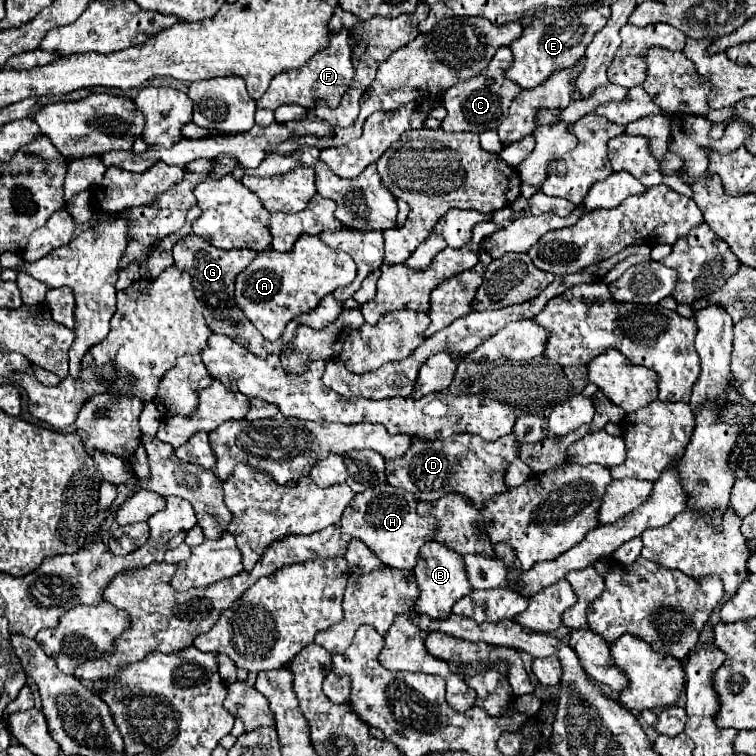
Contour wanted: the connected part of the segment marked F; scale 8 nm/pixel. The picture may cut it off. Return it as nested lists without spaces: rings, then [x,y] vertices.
[[[338,32],[338,34],[332,34],[332,42],[328,42],[328,50],[324,50],[324,54],[316,54],[316,58],[308,62],[308,66],[302,66],[300,70],[288,70],[272,78],[270,88],[260,100],[256,100],[256,106],[266,110],[276,110],[282,104],[298,104],[298,106],[304,106],[306,110],[314,110],[318,102],[324,102],[328,108],[336,108],[344,92],[352,86],[354,74],[356,70],[350,60],[348,34]]]

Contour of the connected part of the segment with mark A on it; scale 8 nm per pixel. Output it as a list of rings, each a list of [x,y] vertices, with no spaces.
[[[302,234],[290,252],[282,254],[276,250],[264,250],[252,260],[252,264],[246,270],[242,270],[238,274],[238,278],[236,278],[236,304],[240,306],[240,310],[246,314],[246,318],[260,330],[260,334],[266,340],[278,340],[278,336],[282,334],[282,330],[290,318],[312,310],[320,302],[322,296],[332,294],[338,286],[350,284],[354,278],[356,278],[356,264],[352,262],[352,258],[348,254],[330,250],[328,246],[324,246],[324,242],[318,236]]]

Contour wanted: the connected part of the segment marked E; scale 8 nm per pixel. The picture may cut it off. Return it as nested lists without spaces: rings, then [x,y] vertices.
[[[602,6],[602,8],[578,12],[578,14],[576,12],[568,14],[566,10],[562,10],[562,12],[550,14],[544,20],[540,18],[532,20],[532,24],[524,28],[522,36],[510,44],[510,50],[514,54],[514,64],[506,72],[506,78],[510,78],[512,82],[518,82],[522,88],[538,86],[540,82],[544,82],[544,78],[548,78],[548,74],[552,74],[552,70],[572,66],[576,58],[584,56],[588,42],[608,22],[608,18],[610,18],[610,8]]]

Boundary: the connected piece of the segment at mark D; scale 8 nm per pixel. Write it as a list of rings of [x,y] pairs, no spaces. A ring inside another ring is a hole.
[[[456,434],[444,440],[422,440],[412,442],[408,454],[388,462],[388,482],[392,486],[404,488],[416,496],[416,500],[432,502],[448,492],[462,494],[468,498],[476,510],[484,510],[486,502],[502,494],[506,488],[506,470],[520,456],[520,444],[514,434],[502,436],[496,442],[486,442],[474,434]]]

